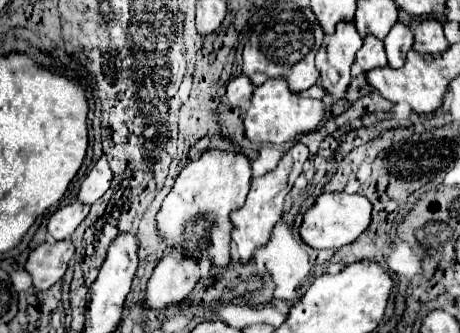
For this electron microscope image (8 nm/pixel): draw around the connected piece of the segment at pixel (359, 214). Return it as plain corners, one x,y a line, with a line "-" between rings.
323,192
317,196
315,204
305,212
303,224
299,228
301,240
315,248
315,250
327,250
327,248
343,248
351,242
355,242
361,232
369,226
371,222
371,202
361,196
361,194
345,194
345,192

